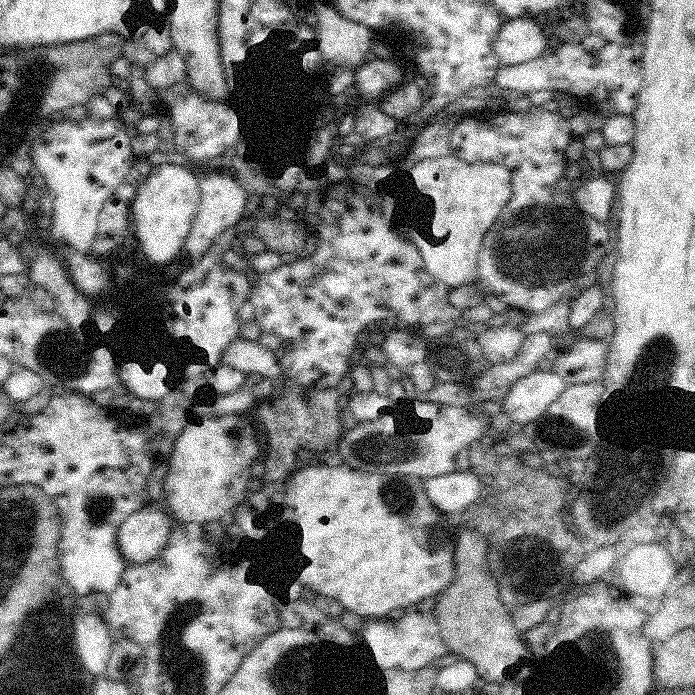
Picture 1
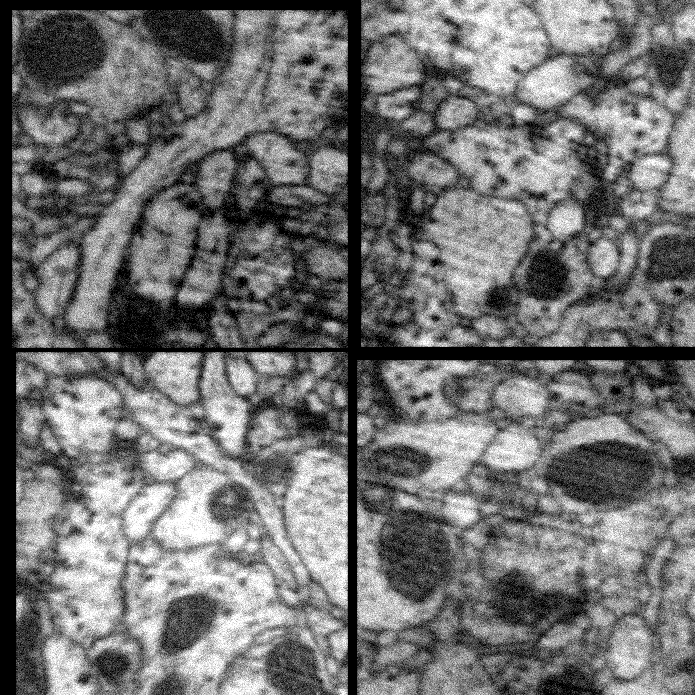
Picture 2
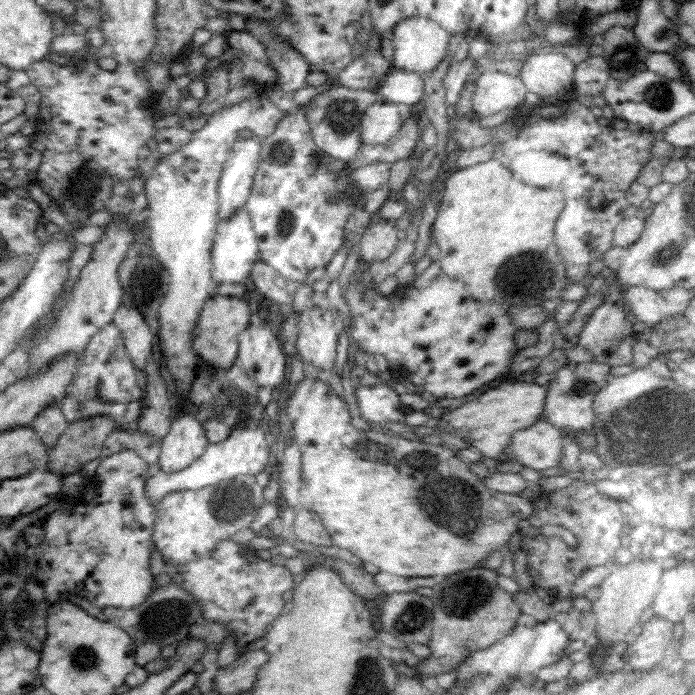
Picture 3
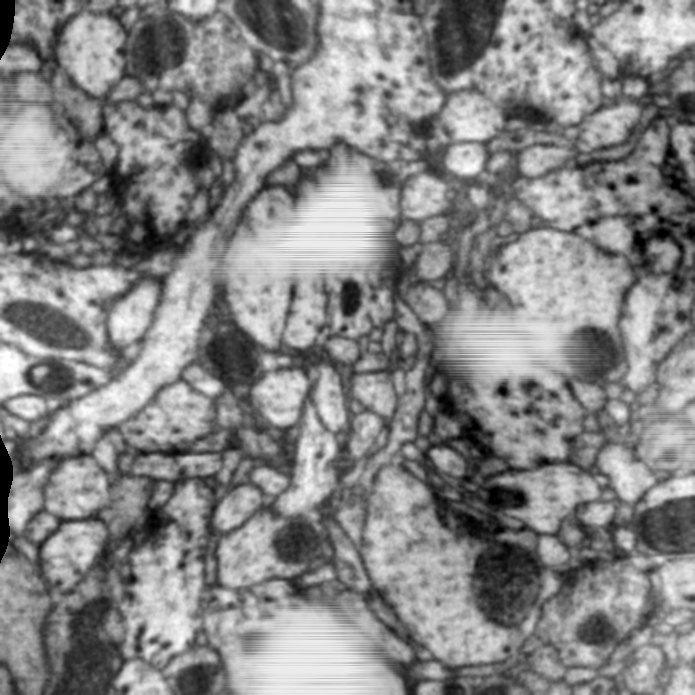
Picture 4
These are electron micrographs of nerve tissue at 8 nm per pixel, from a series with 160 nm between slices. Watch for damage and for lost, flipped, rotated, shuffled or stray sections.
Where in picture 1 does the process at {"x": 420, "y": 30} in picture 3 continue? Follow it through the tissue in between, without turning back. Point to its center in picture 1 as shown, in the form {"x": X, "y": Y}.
{"x": 342, "y": 42}

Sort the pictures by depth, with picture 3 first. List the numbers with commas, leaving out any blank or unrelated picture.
3, 4, 2, 1

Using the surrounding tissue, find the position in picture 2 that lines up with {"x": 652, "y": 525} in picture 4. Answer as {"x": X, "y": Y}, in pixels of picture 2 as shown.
{"x": 584, "y": 473}

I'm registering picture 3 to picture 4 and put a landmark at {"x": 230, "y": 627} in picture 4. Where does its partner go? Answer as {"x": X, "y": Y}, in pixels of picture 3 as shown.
{"x": 181, "y": 575}

